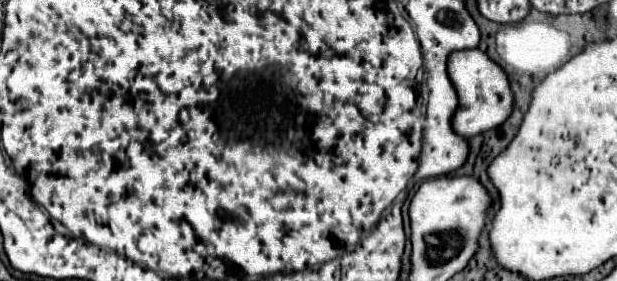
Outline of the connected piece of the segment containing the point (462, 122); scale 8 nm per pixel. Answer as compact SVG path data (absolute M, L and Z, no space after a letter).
M476 48L476 50L454 52L448 62L448 74L460 98L460 106L452 118L452 126L460 136L472 138L476 134L492 130L512 114L514 92L510 80L506 72L494 60L490 60L488 54L484 54L482 50Z

